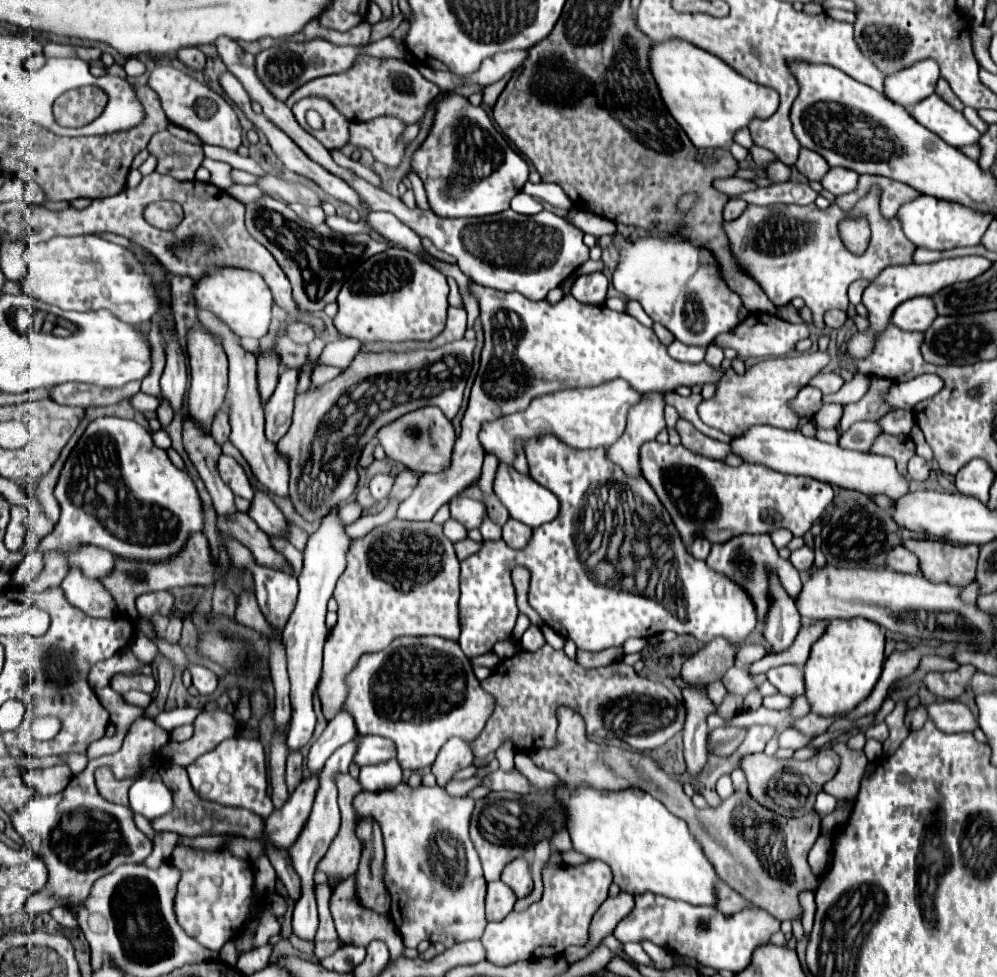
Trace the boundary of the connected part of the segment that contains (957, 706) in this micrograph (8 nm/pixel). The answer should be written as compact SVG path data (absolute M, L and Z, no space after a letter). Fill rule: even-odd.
M933 702L927 704L927 716L933 720L933 724L945 732L945 734L955 734L955 732L973 732L977 728L977 720L973 718L971 710L961 704L961 702Z

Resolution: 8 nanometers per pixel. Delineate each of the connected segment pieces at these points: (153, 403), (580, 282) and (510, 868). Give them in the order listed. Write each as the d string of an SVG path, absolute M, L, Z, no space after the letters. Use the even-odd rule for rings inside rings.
M139 391L130 398L131 405L141 412L156 411L159 406L159 400L153 396L143 394Z
M591 272L591 274L583 274L575 280L571 294L577 300L581 300L583 304L603 304L607 286L609 286L609 280L603 272Z
M519 856L517 860L511 860L503 872L501 880L515 892L517 898L525 898L533 892L533 880L531 880L531 870L529 862L525 856Z

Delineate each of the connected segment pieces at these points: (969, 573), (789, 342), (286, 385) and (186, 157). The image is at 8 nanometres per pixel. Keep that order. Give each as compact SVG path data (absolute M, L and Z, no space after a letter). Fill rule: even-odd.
M907 540L903 542L911 552L915 552L921 560L921 572L927 580L935 584L951 584L951 586L967 586L975 580L975 568L979 558L979 546L977 544L945 544L945 542L933 542L933 540Z
M753 312L743 322L739 322L733 330L719 334L713 340L713 344L717 344L719 348L733 348L737 356L743 358L779 358L793 354L795 342L803 338L809 338L809 328L805 324L791 324L787 320L781 320L765 312Z
M291 368L283 370L275 392L265 404L265 436L269 442L277 444L291 426L297 382L299 382L299 370L291 370Z
M167 130L155 132L147 150L157 158L157 172L173 176L177 180L193 180L195 170L205 158L201 146L179 140Z

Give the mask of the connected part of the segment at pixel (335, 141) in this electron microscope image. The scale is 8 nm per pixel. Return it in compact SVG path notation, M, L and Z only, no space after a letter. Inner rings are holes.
M303 98L293 106L293 114L297 122L311 134L315 136L325 148L343 148L349 140L349 120L345 120L335 108L327 104L327 100L319 98ZM308 111L316 111L323 118L323 128L313 130L307 126L306 114Z

